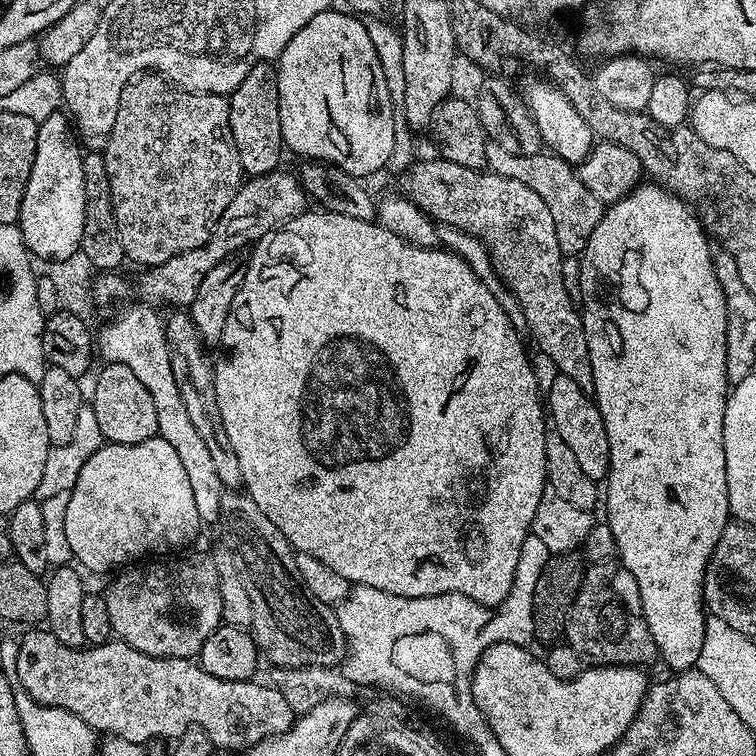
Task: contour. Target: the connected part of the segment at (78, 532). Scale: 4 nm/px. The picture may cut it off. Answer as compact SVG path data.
M159 435L137 444L105 443L97 447L80 468L76 485L70 489L69 505L66 506L66 541L70 544L75 563L81 569L99 574L107 574L111 568L119 569L149 554L168 554L173 550L187 549L201 525L186 467L182 466L176 449Z

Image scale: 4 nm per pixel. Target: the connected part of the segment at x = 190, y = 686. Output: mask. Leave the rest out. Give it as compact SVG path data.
M47 630L28 632L24 637L19 637L18 643L20 650L16 659L16 673L20 684L34 699L42 704L70 710L70 714L82 718L82 722L86 722L99 733L108 732L104 734L120 736L123 740L141 746L147 745L147 740L152 740L155 736L179 737L189 725L197 724L192 726L203 730L217 749L247 750L264 737L284 732L292 726L294 711L278 690L264 682L255 684L257 681L252 678L214 678L214 674L206 674L206 670L201 668L199 663L188 658L148 656L119 638L113 638L107 644L71 648L58 642L58 638L54 638L54 634Z

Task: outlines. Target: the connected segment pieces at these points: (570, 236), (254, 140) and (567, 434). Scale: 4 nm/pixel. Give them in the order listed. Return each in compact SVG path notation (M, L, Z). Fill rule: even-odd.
M488 144L486 146L486 164L497 176L514 178L518 182L526 182L530 190L534 190L537 201L548 207L552 215L552 228L556 231L556 240L564 252L583 253L590 234L594 234L594 226L604 217L605 201L600 200L581 183L574 173L573 165L559 156L537 154L525 156L523 152L507 152L502 146Z
M269 63L256 64L243 83L229 97L229 137L239 155L241 171L246 174L257 174L261 169L270 172L272 164L280 166L282 162L280 154L284 143L275 81L275 69Z
M553 375L552 385L546 388L546 412L550 417L551 427L570 446L578 467L586 478L597 482L608 479L610 466L610 442L606 438L606 426L598 410L595 399L585 393L569 376Z

